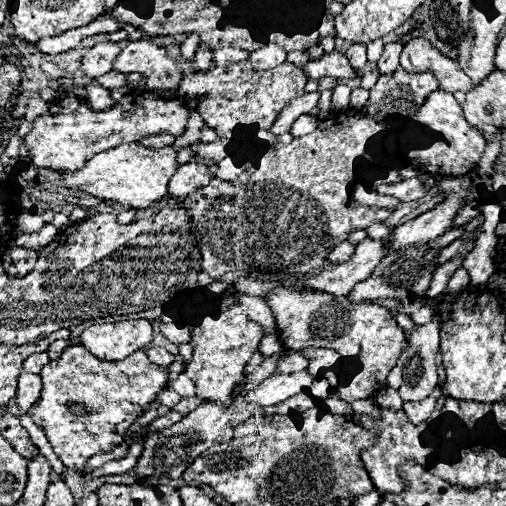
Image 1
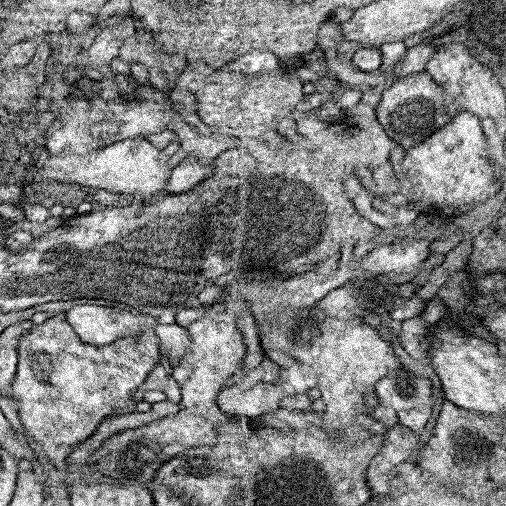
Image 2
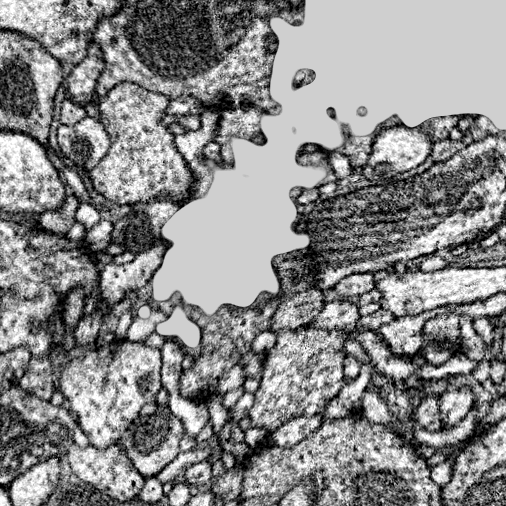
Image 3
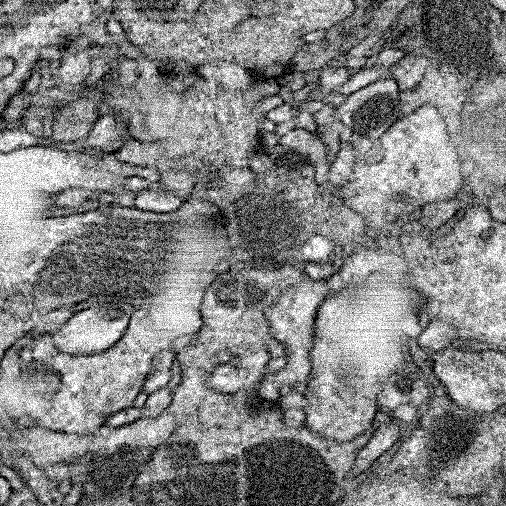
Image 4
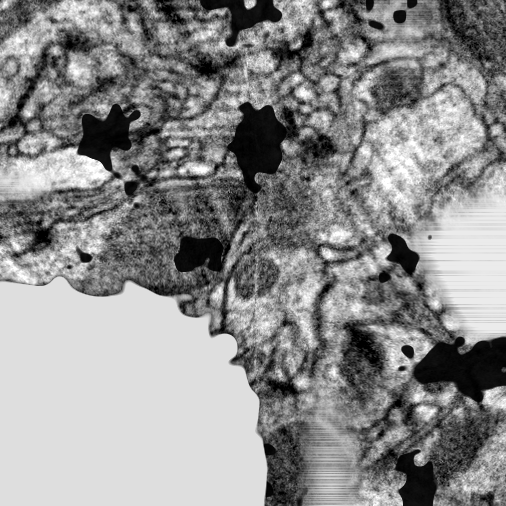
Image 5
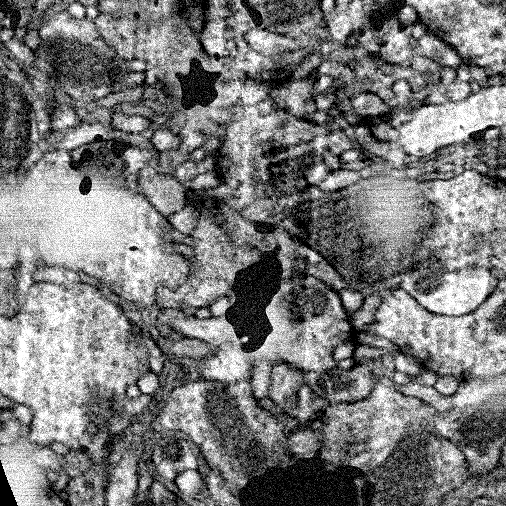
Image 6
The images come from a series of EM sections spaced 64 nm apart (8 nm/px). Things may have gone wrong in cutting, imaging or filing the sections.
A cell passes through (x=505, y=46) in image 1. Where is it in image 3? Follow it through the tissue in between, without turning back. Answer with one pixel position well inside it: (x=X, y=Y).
(x=28, y=490)

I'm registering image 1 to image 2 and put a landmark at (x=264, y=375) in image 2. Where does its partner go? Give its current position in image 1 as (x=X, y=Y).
(x=281, y=364)

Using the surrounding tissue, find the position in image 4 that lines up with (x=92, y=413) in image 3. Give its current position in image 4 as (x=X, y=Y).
(x=433, y=141)

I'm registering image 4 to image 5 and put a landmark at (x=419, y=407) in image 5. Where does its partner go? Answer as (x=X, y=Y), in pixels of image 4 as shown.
(x=399, y=411)

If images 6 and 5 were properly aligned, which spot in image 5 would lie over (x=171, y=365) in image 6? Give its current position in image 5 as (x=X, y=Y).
(x=415, y=306)

